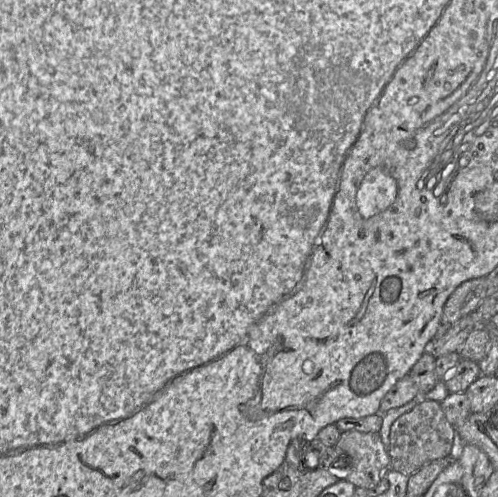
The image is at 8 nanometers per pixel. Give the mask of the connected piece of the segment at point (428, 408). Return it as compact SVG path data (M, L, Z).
M424 399L412 410L398 417L391 425L388 447L390 468L410 476L427 463L450 457L460 442L440 403Z

